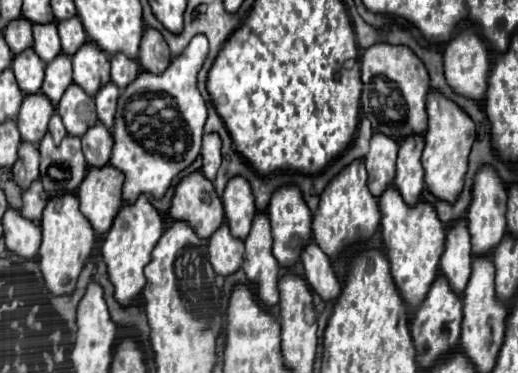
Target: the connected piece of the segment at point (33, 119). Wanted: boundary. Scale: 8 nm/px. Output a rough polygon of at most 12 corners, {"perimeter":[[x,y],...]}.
{"perimeter":[[41,92],[27,94],[17,116],[21,140],[37,146],[55,108]]}

